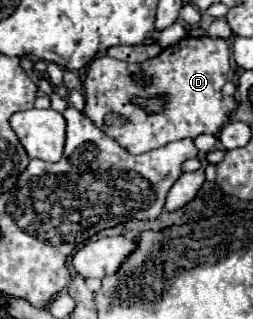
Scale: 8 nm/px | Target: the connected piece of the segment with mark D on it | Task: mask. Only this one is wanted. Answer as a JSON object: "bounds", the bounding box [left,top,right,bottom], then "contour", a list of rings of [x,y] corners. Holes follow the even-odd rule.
{"bounds":[84,36,236,154],"contour":[[[186,36],[180,44],[162,50],[156,58],[136,64],[98,56],[92,60],[84,80],[86,116],[130,154],[144,154],[182,138],[196,138],[198,134],[216,134],[226,124],[228,112],[236,108],[236,100],[222,94],[228,60],[230,48],[226,40],[208,36]],[[134,74],[140,74],[144,80],[134,80]],[[156,94],[168,96],[162,114],[146,114],[130,102],[132,96]]]}

